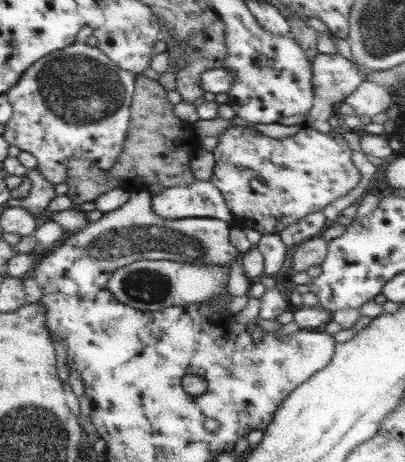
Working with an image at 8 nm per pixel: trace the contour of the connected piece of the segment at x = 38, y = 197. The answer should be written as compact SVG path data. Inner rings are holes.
M36 168L28 170L26 178L30 181L30 192L22 198L20 208L40 219L48 203L56 196L54 184L50 184Z

